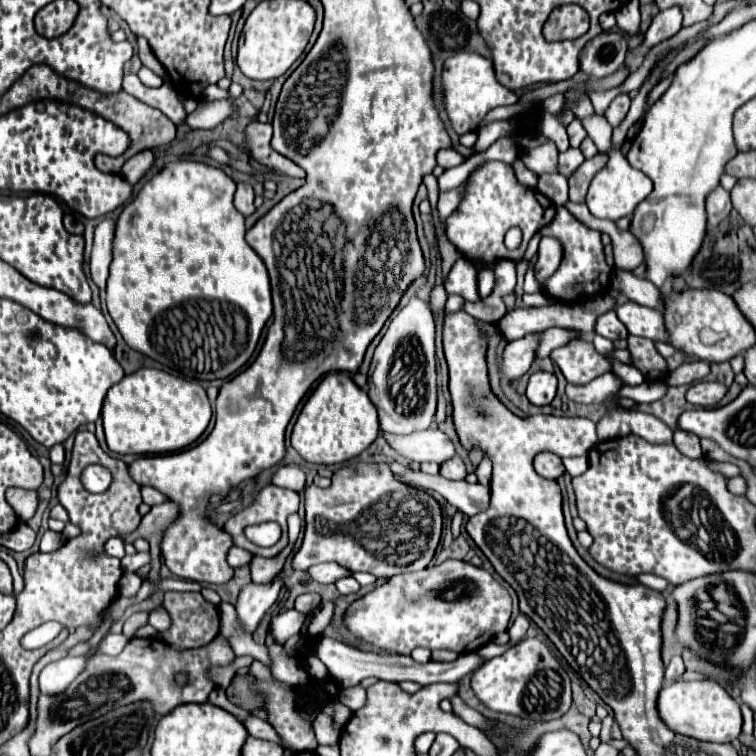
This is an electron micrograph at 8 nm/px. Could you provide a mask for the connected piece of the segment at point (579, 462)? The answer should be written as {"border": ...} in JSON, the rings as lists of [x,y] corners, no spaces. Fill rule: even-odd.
{"border":[[[574,457],[574,459],[564,459],[564,467],[572,477],[582,475],[588,469],[588,459],[586,457]]]}

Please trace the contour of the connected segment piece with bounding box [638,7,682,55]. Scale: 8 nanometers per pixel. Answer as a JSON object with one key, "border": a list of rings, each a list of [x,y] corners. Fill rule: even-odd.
{"border":[[[670,7],[670,9],[664,9],[660,11],[654,19],[652,19],[652,25],[648,27],[646,35],[644,35],[644,43],[642,47],[638,49],[640,55],[646,55],[650,47],[654,47],[656,43],[664,41],[664,39],[670,39],[672,35],[676,35],[682,27],[682,13],[678,7]]]}

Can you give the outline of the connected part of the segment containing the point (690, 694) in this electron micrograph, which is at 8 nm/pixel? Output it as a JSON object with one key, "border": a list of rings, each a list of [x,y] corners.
{"border":[[[676,681],[662,687],[658,711],[672,731],[698,741],[732,743],[742,731],[742,713],[738,701],[732,699],[716,681]]]}

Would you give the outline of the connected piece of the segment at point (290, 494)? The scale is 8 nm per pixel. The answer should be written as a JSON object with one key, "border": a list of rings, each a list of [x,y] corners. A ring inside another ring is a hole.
{"border":[[[266,485],[264,489],[260,489],[260,493],[254,497],[254,501],[252,501],[248,507],[244,507],[244,509],[242,509],[242,511],[238,511],[238,513],[234,513],[234,515],[224,523],[224,527],[222,527],[222,529],[232,537],[232,541],[234,541],[234,545],[236,545],[236,547],[242,547],[242,549],[250,551],[252,555],[260,555],[260,557],[274,557],[276,553],[280,553],[280,551],[288,545],[288,525],[286,525],[286,517],[288,517],[290,513],[298,511],[298,503],[300,503],[300,495],[298,495],[296,491],[282,489],[282,487],[274,487],[274,485]],[[264,521],[276,521],[276,523],[282,527],[282,537],[280,537],[280,541],[278,541],[276,545],[268,547],[268,549],[258,547],[258,545],[250,543],[250,541],[244,537],[244,529],[246,529],[248,525],[256,525],[256,523],[264,523]]]}

